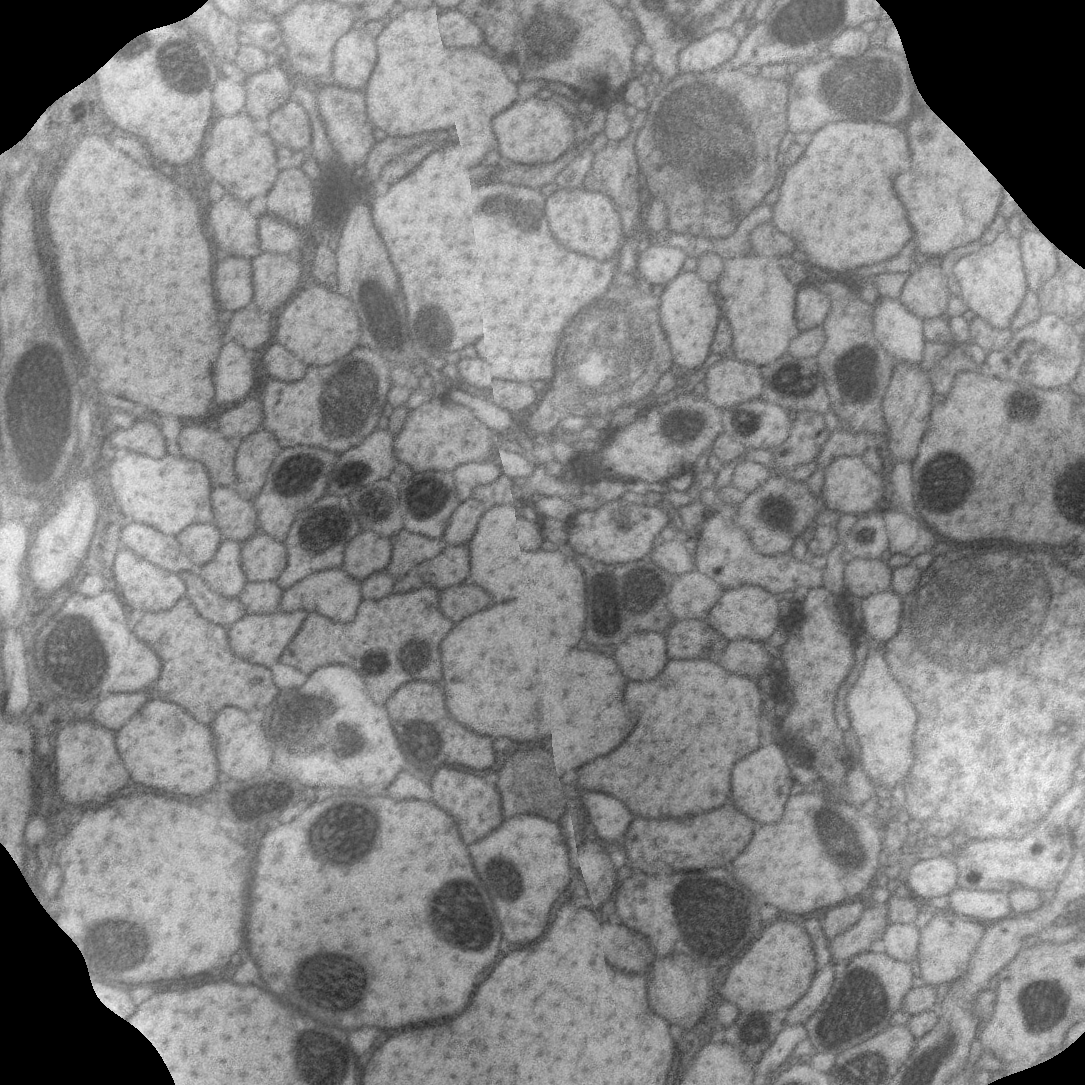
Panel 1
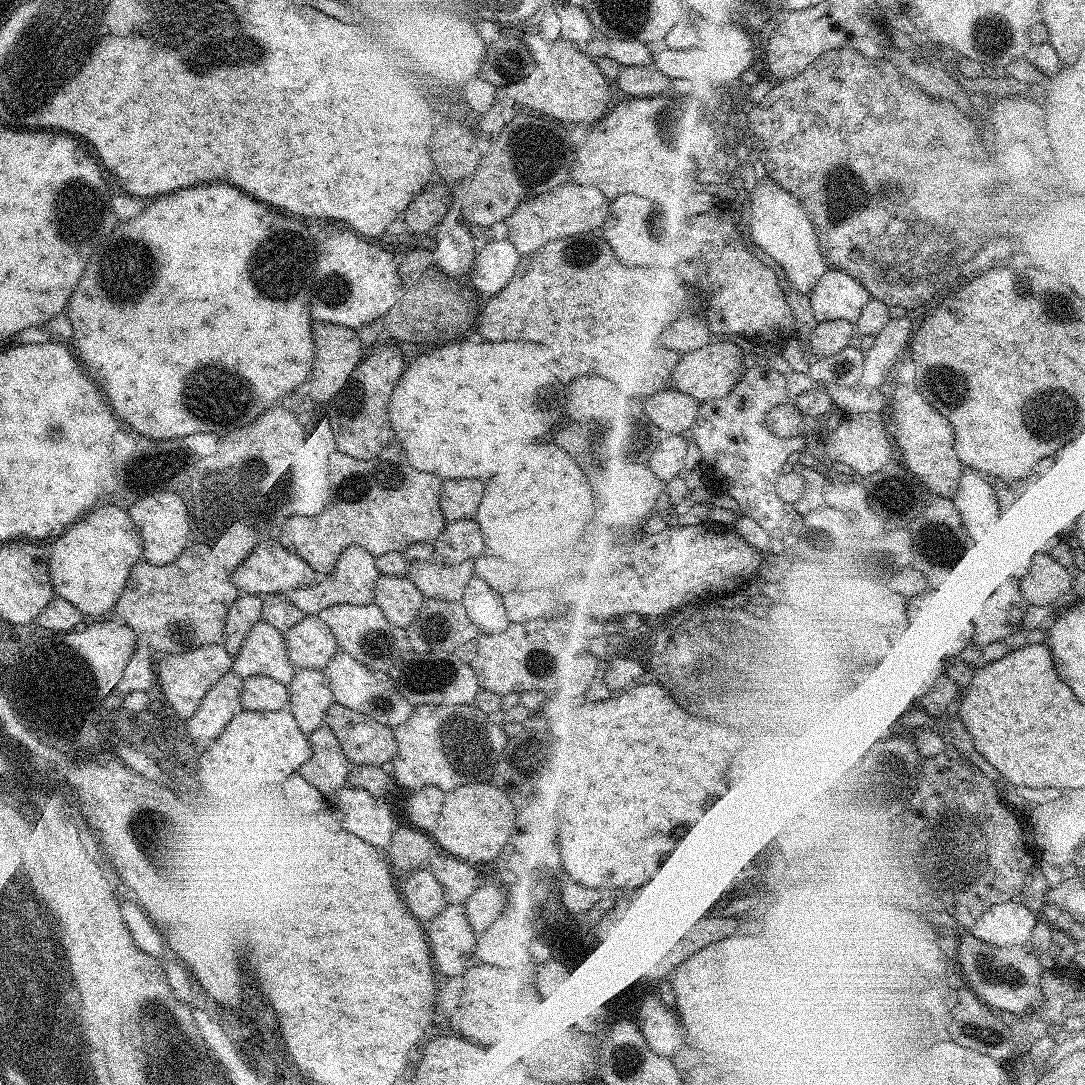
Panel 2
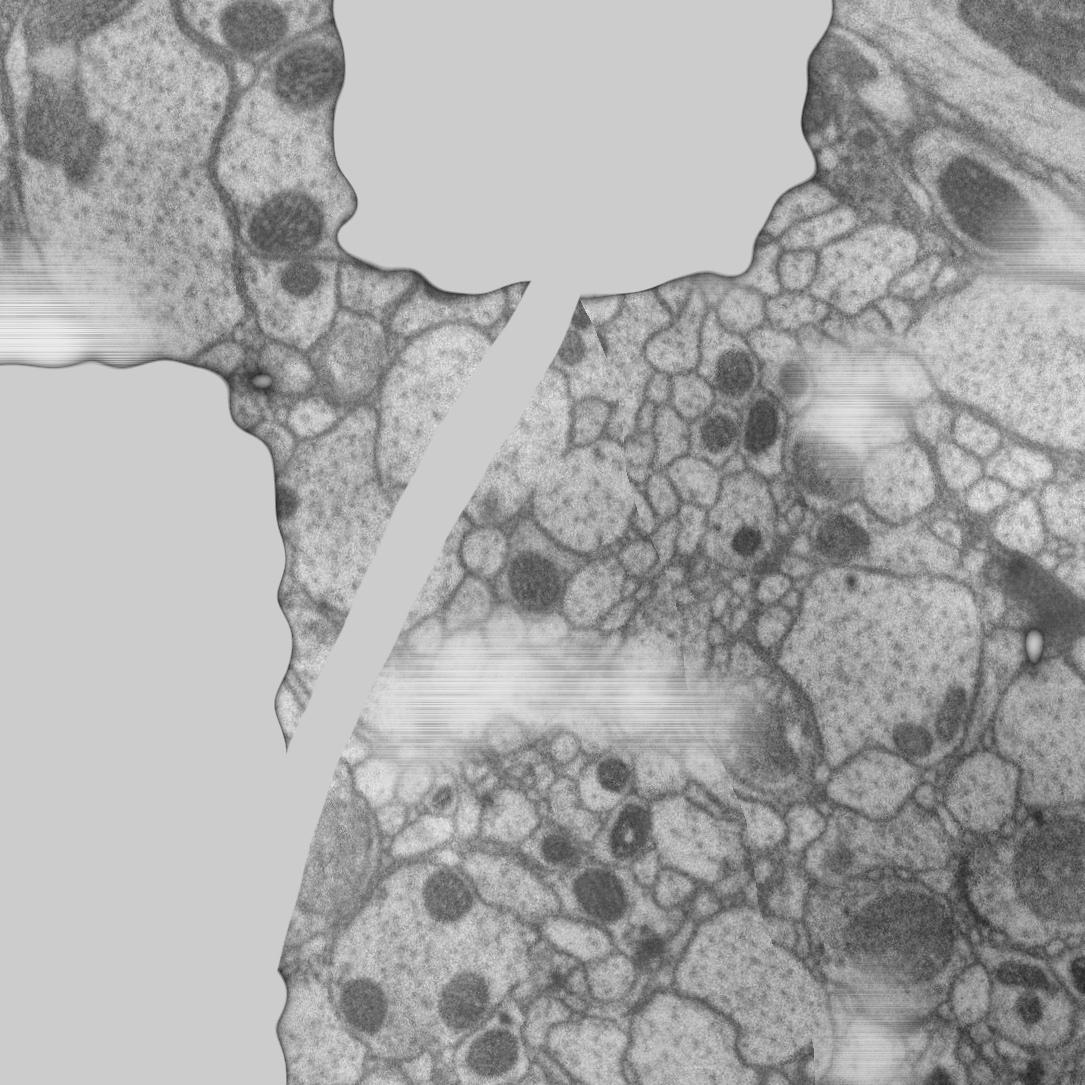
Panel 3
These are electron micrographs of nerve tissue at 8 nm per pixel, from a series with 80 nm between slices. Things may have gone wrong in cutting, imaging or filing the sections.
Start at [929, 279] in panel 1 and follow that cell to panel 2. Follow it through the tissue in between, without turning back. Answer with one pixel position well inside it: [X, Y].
[1047, 581]

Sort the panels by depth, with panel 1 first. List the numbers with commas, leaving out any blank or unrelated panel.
1, 3, 2

